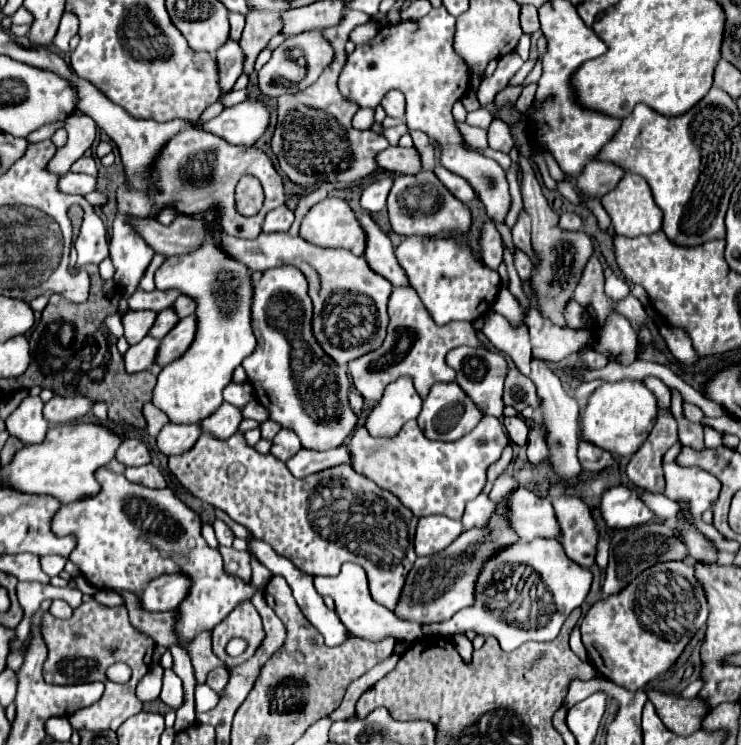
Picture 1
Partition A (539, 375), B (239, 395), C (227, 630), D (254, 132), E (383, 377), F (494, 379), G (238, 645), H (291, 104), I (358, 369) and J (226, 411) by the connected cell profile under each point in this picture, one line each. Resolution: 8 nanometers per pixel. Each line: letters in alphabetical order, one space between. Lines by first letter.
A
B
C
D
E I
F
G
H
J

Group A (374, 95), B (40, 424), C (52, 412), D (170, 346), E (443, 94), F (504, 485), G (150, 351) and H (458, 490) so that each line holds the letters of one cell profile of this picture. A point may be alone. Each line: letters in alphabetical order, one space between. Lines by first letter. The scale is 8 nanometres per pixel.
A E
B
C
D
F
G
H

